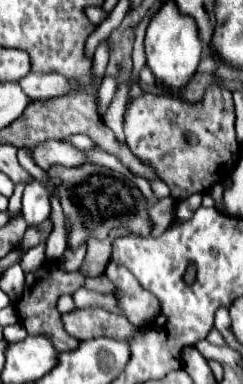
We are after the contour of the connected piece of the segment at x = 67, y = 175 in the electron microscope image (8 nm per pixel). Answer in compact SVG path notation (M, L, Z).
M84 164L78 168L54 166L48 174L62 180L58 198L62 200L62 210L72 224L70 248L78 248L88 238L104 240L110 228L128 228L132 234L138 236L148 236L152 232L146 198L128 178L120 176L118 172L96 164Z

